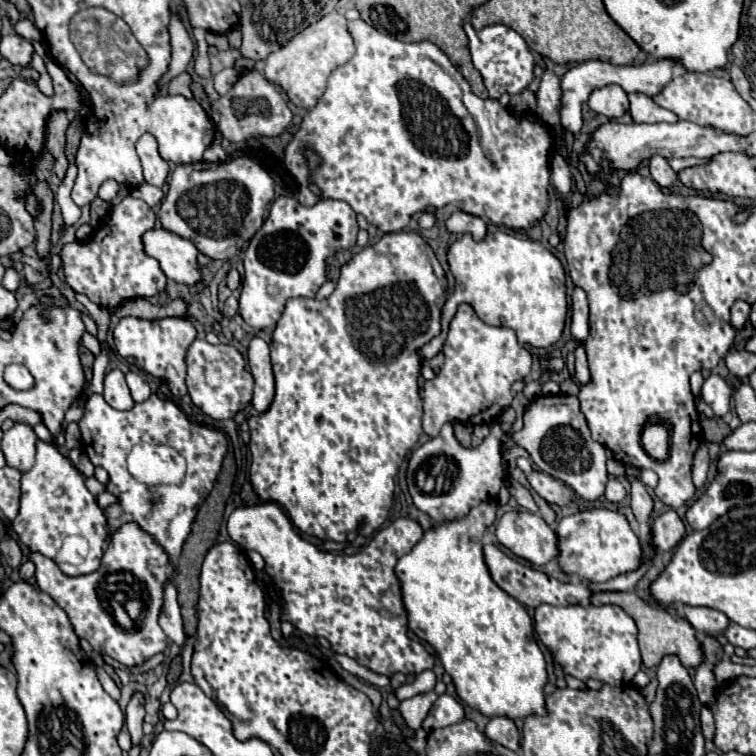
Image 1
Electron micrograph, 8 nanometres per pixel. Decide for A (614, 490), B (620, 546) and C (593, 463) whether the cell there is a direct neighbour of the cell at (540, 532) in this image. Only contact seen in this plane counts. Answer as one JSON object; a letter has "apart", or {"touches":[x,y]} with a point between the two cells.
{"A":"apart","B":{"touches":[556,543]},"C":"apart"}

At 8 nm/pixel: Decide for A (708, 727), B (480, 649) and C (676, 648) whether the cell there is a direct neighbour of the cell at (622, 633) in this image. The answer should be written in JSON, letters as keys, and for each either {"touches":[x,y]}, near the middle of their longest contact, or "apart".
{"A":"apart","B":{"touches":[534,629]},"C":{"touches":[631,618]}}

